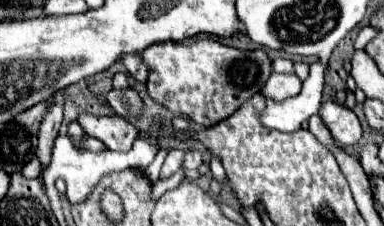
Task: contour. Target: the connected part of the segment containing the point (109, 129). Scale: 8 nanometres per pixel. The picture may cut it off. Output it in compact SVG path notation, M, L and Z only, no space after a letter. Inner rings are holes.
M91 114L79 116L79 124L85 128L85 132L93 138L99 138L109 146L109 150L119 150L127 152L131 150L135 138L137 138L137 128L131 126L127 120L113 116L113 118L97 118Z

